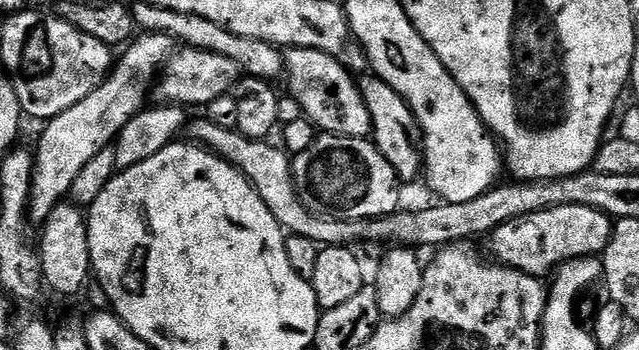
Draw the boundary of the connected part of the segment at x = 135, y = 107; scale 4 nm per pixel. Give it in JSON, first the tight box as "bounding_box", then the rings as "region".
{"bounding_box":[28,33,176,227],"region":[[[147,33],[135,36],[125,46],[122,58],[106,74],[105,79],[80,103],[60,111],[50,121],[45,122],[42,134],[38,137],[38,149],[33,150],[34,174],[30,188],[30,212],[28,214],[35,226],[41,227],[52,215],[56,206],[63,204],[70,196],[73,181],[88,164],[88,159],[100,155],[100,151],[111,148],[118,140],[118,133],[141,113],[147,104],[146,96],[151,96],[156,78],[166,62],[174,56],[176,42],[167,33]]]}

